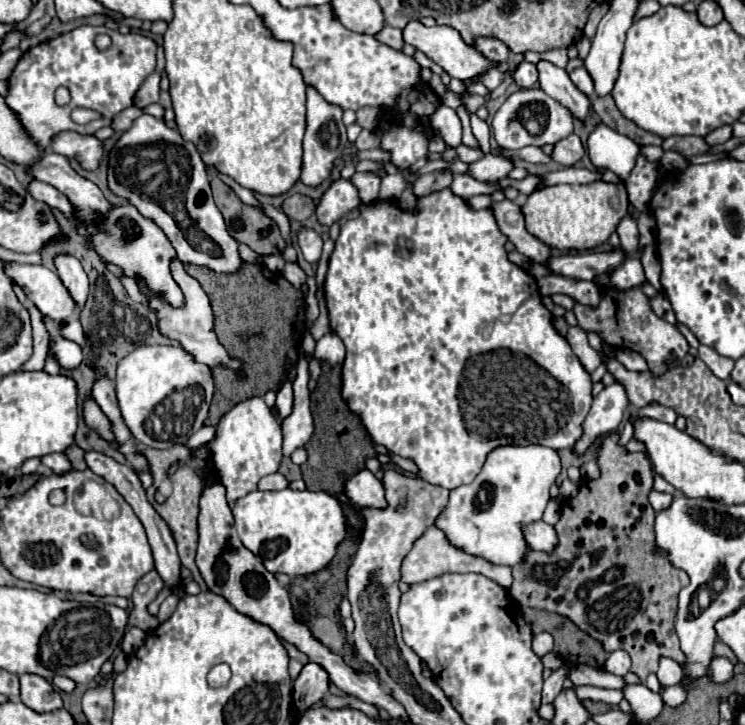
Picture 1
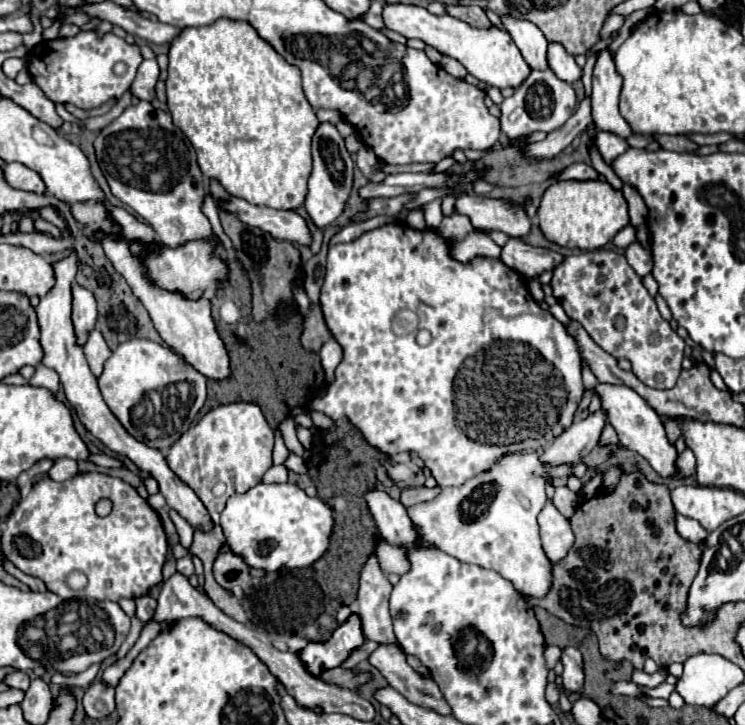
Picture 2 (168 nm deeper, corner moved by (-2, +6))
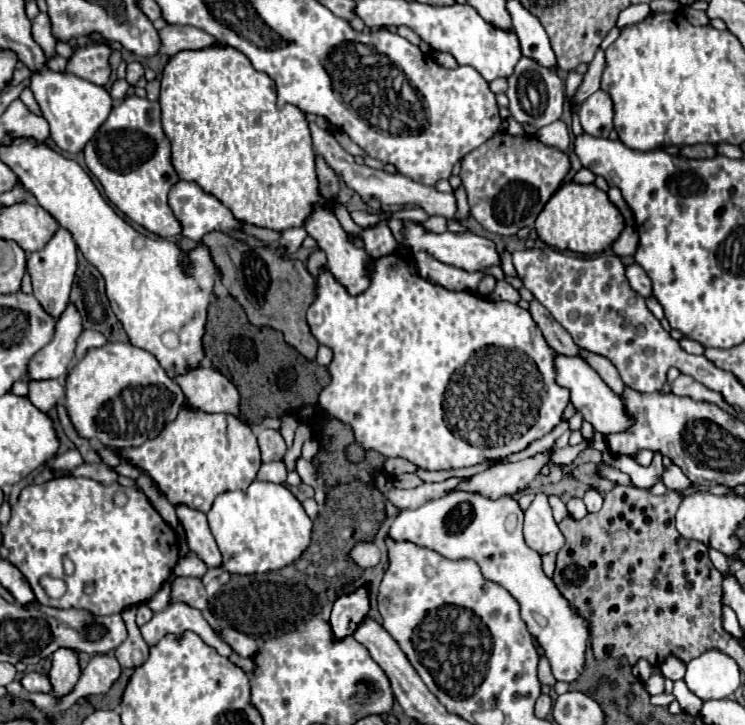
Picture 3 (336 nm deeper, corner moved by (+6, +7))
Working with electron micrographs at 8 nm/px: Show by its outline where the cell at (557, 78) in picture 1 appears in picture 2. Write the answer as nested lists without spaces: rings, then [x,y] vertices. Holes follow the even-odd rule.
[[[507,14],[501,16],[501,22],[503,22],[505,30],[509,32],[509,36],[513,38],[513,42],[517,44],[517,48],[521,50],[525,62],[531,68],[547,70],[549,68],[547,60],[545,60],[547,40],[543,38],[543,32],[533,22],[513,18],[513,16],[507,16]]]

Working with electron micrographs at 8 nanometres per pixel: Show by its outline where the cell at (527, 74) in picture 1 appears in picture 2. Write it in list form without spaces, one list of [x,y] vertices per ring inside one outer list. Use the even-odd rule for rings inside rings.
[[[385,4],[383,22],[389,30],[395,30],[403,34],[405,38],[419,38],[425,44],[437,48],[441,54],[459,60],[469,74],[473,74],[477,80],[485,82],[487,86],[517,88],[531,72],[527,62],[519,54],[519,48],[515,46],[515,42],[511,42],[511,36],[505,30],[499,30],[497,26],[473,28],[467,22],[453,18],[449,14],[433,16],[425,8],[413,6],[413,4]]]

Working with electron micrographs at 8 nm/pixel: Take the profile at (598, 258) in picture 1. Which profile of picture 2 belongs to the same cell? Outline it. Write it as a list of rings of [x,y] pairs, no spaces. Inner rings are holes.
[[[509,238],[505,242],[505,246],[501,248],[501,256],[499,256],[499,260],[507,268],[511,268],[527,278],[537,278],[541,272],[553,270],[555,262],[559,262],[559,258],[563,258],[563,256],[557,252],[551,252],[547,248],[529,246],[525,242],[521,242],[519,238]]]

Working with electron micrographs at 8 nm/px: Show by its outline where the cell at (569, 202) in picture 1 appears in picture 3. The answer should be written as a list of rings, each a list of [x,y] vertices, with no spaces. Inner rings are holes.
[[[563,183],[545,203],[543,213],[539,213],[535,221],[535,229],[539,239],[555,249],[573,251],[583,255],[595,255],[603,249],[611,247],[611,243],[619,237],[625,227],[625,219],[621,211],[609,201],[607,193],[591,185],[579,183]]]

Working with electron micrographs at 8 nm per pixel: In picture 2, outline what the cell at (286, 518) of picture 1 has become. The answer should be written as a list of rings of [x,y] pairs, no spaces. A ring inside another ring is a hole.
[[[257,484],[227,500],[219,518],[225,542],[249,568],[275,572],[279,568],[305,568],[323,556],[331,534],[331,508],[321,498],[309,498],[297,484]]]

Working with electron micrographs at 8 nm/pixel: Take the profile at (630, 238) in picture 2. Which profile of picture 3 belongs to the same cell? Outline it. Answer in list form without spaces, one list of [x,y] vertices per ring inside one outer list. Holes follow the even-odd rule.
[[[627,225],[623,229],[623,233],[619,235],[619,239],[611,245],[611,249],[613,249],[615,255],[625,257],[625,255],[633,255],[637,245],[639,245],[639,235],[637,235],[637,231],[631,225]]]

